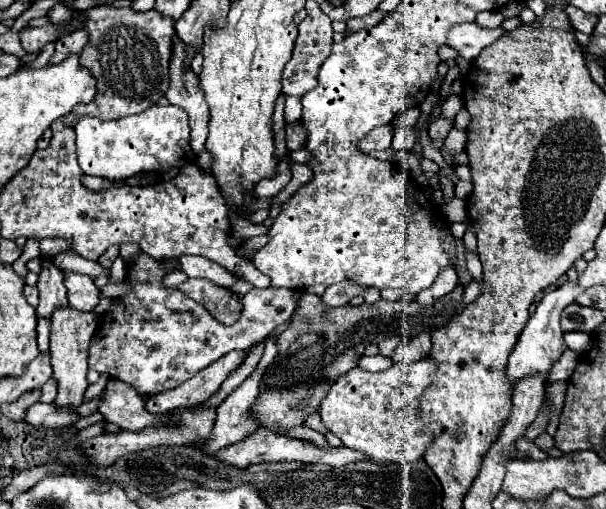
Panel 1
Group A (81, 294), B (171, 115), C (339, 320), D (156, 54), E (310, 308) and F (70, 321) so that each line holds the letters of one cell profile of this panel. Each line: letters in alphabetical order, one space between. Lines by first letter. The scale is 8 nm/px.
A
B
C E
D
F

